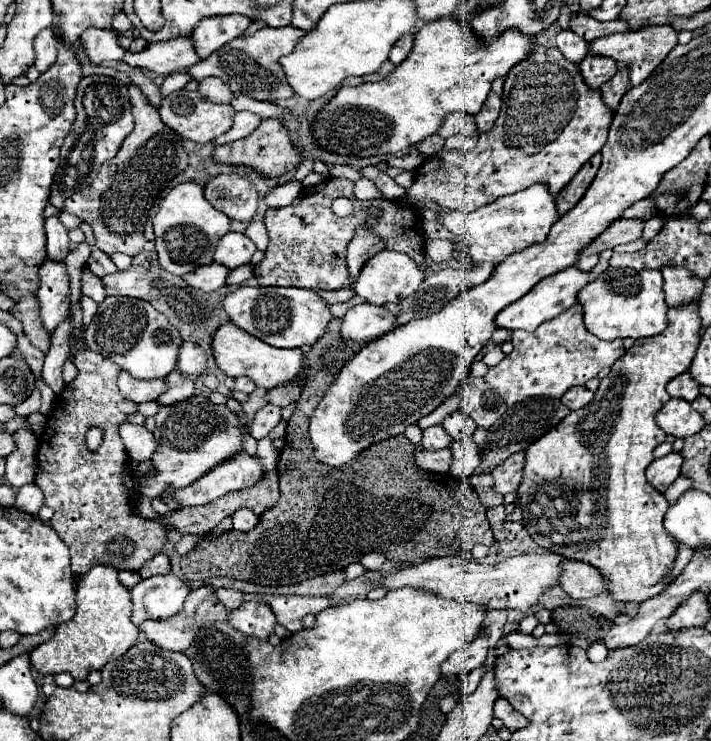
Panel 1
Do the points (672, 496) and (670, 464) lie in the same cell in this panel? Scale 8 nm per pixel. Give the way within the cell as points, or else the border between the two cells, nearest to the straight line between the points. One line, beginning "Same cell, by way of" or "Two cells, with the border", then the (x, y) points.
Two cells, with the border (664, 494), (669, 485), (681, 474)

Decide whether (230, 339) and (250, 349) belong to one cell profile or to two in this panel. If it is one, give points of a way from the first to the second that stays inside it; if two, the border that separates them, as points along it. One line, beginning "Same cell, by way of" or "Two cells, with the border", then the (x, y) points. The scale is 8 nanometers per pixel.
Same cell, by way of (241, 353)

